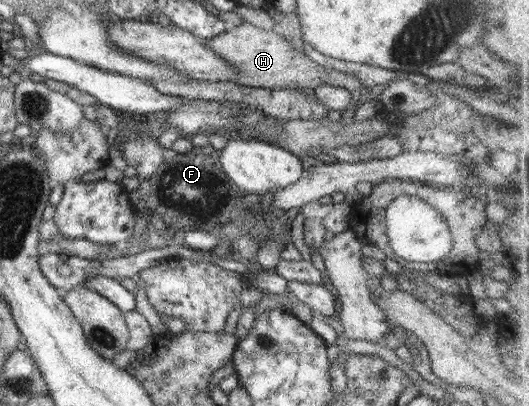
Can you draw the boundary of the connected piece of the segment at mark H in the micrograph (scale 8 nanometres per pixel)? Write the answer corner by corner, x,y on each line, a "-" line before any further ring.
246,21
234,30
224,32
207,40
206,45
218,56
223,57
237,71
235,83
260,89
306,89
320,85
333,85
347,89
352,95
351,105
360,97
363,85
352,75
314,63
302,51
293,50
283,35
275,30
266,31

